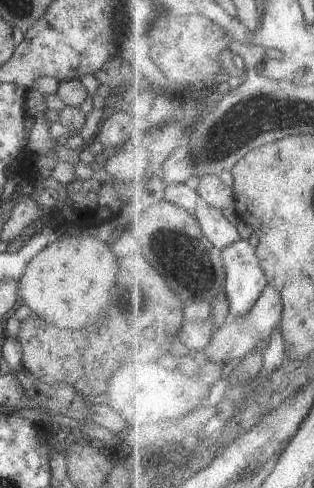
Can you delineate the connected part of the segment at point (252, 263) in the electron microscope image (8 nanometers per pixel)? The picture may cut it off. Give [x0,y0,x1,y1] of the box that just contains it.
[222,239,270,319]

